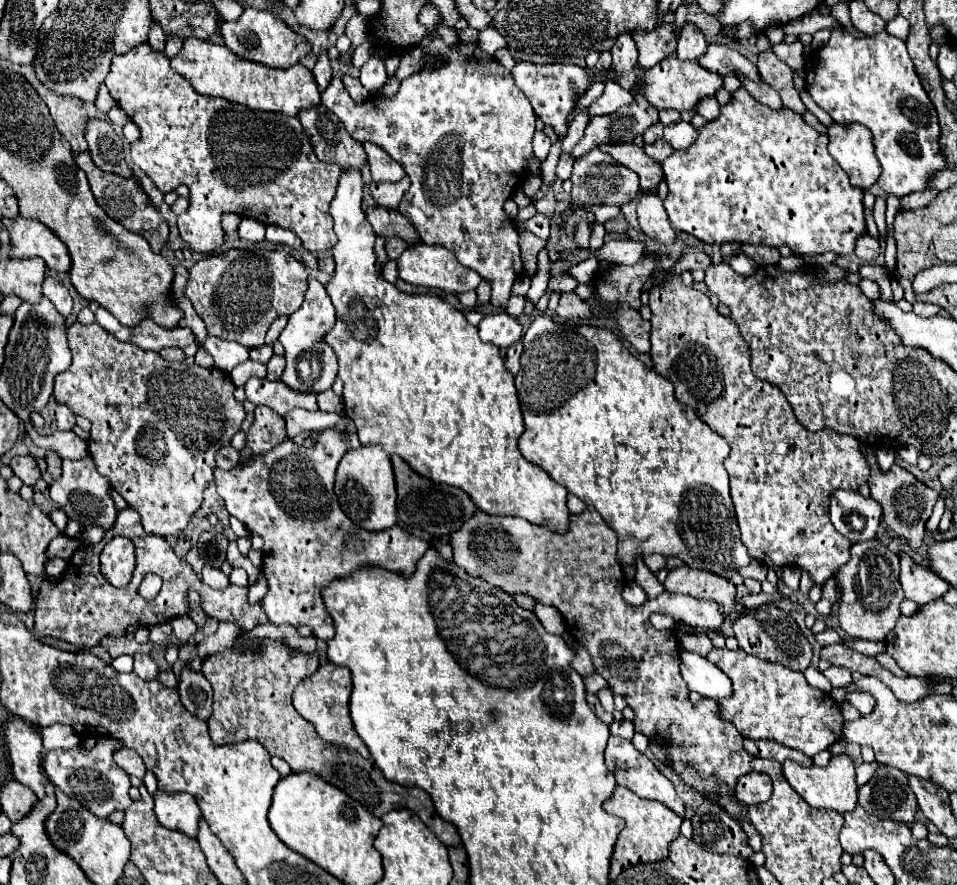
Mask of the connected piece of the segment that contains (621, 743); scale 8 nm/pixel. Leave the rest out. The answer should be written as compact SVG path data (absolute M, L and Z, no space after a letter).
M610 736L608 740L608 746L606 746L606 766L608 770L614 774L616 778L616 784L620 786L626 786L628 790L632 790L634 794L638 794L640 798L648 798L648 800L656 800L656 802L662 802L664 806L672 808L672 812L676 812L680 818L684 818L684 802L678 798L676 790L674 790L674 784L654 766L654 762L638 752L632 742L624 740L624 738L616 738L616 736Z

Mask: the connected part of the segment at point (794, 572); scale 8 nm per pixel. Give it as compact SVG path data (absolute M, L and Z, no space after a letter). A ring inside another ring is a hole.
M786 566L786 572L784 572L784 584L788 588L792 588L793 591L799 589L801 578L801 570L797 566Z

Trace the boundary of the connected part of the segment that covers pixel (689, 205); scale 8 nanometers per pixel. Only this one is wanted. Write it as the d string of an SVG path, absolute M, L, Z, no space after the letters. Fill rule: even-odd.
M740 88L734 92L734 98L728 106L722 106L720 118L708 122L704 128L698 130L698 140L686 148L684 152L672 152L666 162L662 162L662 168L666 168L666 184L668 184L668 196L664 200L664 208L670 216L670 222L674 228L684 230L698 240L706 244L722 244L722 242L748 242L748 244L764 244L764 246L788 246L792 254L804 256L804 254L822 254L822 252L834 252L834 254L850 254L854 252L856 238L866 232L864 222L864 206L862 206L862 190L856 190L848 182L848 174L840 168L840 164L828 154L828 138L826 134L818 134L814 128L810 128L800 114L784 108L784 110L770 110L768 106L762 106L758 100L754 100L748 90Z

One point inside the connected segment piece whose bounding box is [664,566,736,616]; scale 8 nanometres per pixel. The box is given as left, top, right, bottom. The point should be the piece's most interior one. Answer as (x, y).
(696, 583)

